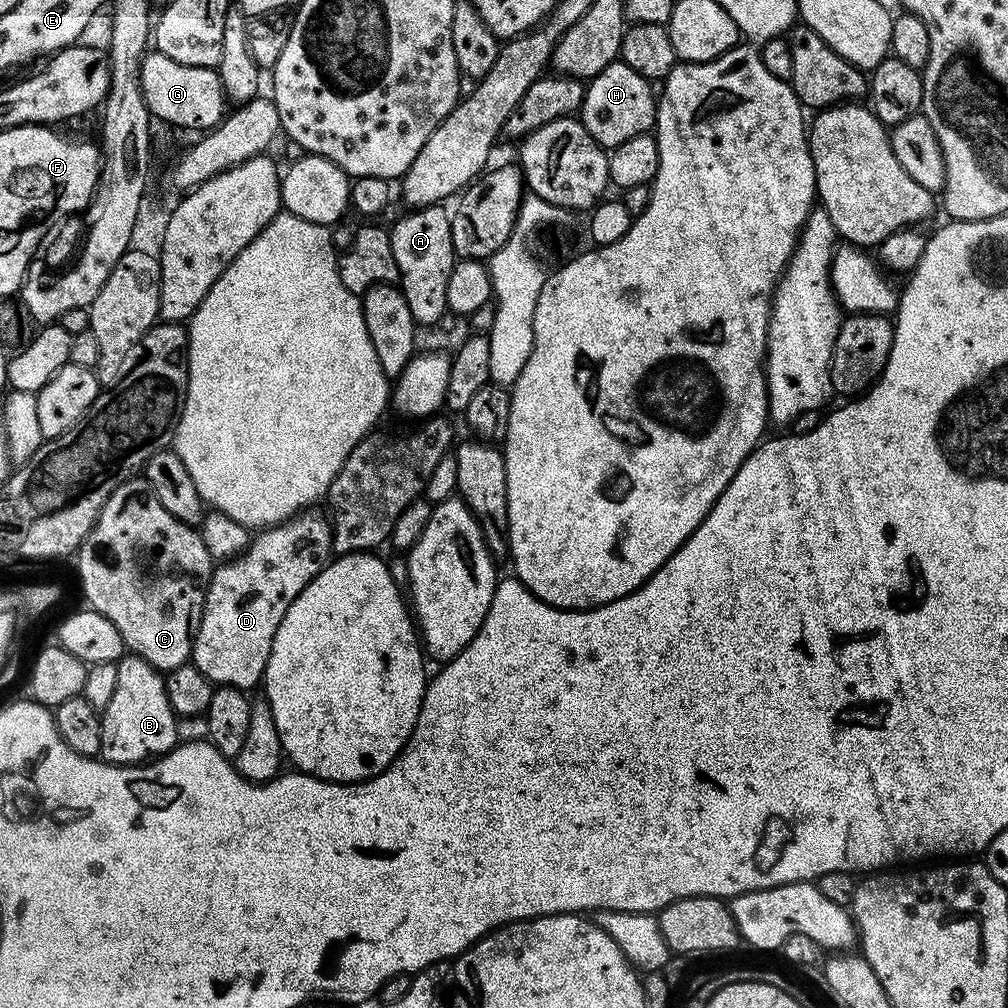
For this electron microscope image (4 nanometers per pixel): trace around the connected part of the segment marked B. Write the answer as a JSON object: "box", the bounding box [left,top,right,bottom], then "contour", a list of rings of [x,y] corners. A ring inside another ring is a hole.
{"box":[99,654,178,764],"contour":[[[125,654],[116,664],[118,682],[114,698],[103,708],[100,716],[101,748],[99,759],[107,764],[143,764],[157,756],[165,756],[176,747],[178,717],[170,706],[164,676],[159,668],[150,666],[141,656]]]}

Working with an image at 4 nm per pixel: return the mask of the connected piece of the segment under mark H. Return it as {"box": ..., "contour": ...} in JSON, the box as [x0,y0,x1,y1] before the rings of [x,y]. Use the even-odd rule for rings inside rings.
{"box":[579,62,657,150],"contour":[[[623,62],[606,66],[601,73],[587,81],[584,102],[580,105],[579,120],[596,139],[601,148],[615,150],[627,145],[635,136],[653,131],[656,123],[657,97],[652,96],[653,85],[642,74]]]}

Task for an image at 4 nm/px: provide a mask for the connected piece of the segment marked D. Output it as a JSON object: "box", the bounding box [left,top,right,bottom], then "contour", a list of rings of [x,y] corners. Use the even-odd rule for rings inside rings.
{"box":[191,510,333,690],"contour":[[[305,510],[283,524],[257,531],[247,552],[213,571],[191,658],[213,685],[249,690],[263,681],[274,634],[290,602],[333,555],[331,523],[314,513]]]}

